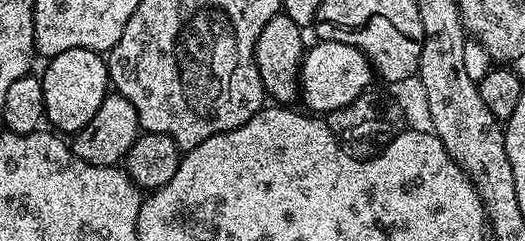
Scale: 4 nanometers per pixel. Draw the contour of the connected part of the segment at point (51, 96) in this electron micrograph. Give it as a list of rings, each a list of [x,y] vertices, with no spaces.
[[[69,48],[46,63],[41,81],[45,92],[45,118],[56,131],[67,136],[78,134],[101,108],[109,93],[109,79],[104,55],[89,48]]]

